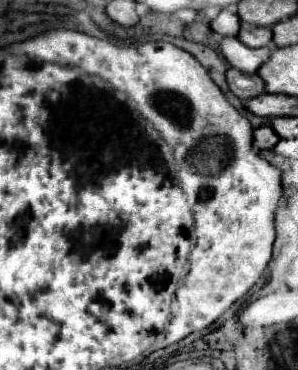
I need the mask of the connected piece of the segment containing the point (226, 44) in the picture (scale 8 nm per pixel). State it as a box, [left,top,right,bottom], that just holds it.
[220,37,270,73]

